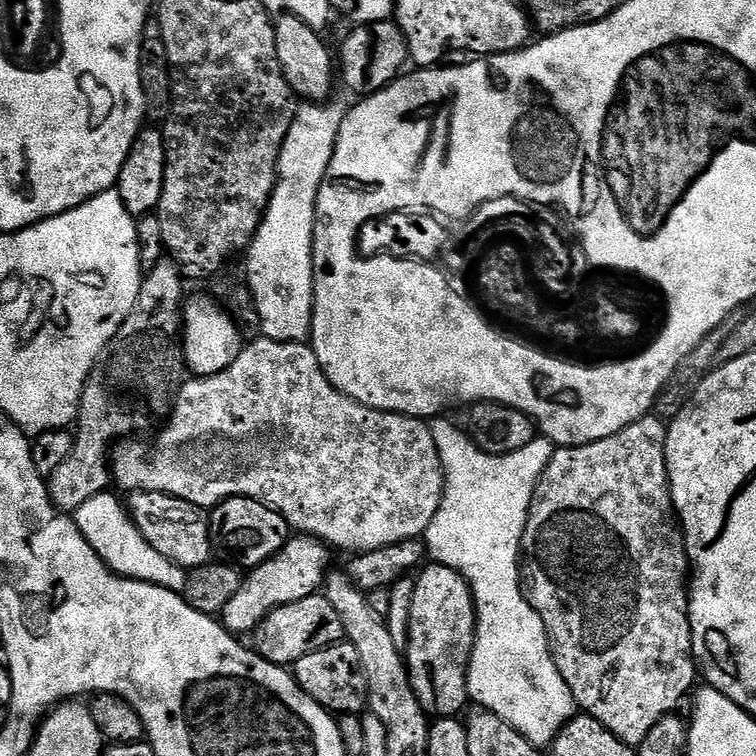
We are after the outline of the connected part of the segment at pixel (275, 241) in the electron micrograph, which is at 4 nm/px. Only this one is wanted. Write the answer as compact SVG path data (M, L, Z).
M335 98L329 99L327 102L308 102L303 106L295 109L292 125L284 139L284 145L280 151L280 161L276 163L276 188L272 191L272 197L268 200L268 209L265 210L260 221L260 228L256 232L256 237L252 239L252 243L246 249L246 257L248 256L248 278L246 285L253 294L253 302L256 304L257 312L261 316L261 326L259 331L265 340L277 340L278 342L286 342L287 344L298 344L307 341L312 335L312 303L314 302L314 274L312 273L312 231L314 230L314 222L316 221L316 199L318 198L318 190L322 186L322 178L326 174L326 170L330 166L330 158L336 149L336 139L340 133L340 127L344 121L346 111L345 105L340 105Z

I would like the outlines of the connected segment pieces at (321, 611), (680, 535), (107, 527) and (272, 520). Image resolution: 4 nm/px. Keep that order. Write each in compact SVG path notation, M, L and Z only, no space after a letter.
M317 594L270 610L270 614L266 614L266 618L257 626L254 639L255 651L264 660L281 666L295 666L306 654L314 654L314 650L341 643L345 635L334 606L330 606L330 602L322 594Z
M655 414L643 416L638 422L634 422L630 426L626 426L622 430L618 430L618 434L610 434L610 438L602 438L598 442L590 442L583 444L577 448L561 448L557 447L553 451L550 462L546 466L546 470L540 476L538 486L534 490L534 498L532 505L528 511L526 518L526 530L524 537L520 543L522 553L522 587L524 595L534 606L534 610L542 618L542 622L546 626L546 634L548 635L548 645L552 651L554 662L558 666L558 674L562 674L562 678L566 682L566 686L570 686L570 690L574 694L579 711L595 718L598 722L602 722L602 726L606 726L606 730L610 730L624 744L638 746L646 738L648 731L663 716L673 715L677 711L676 707L680 704L680 699L684 695L693 691L694 685L698 680L698 665L696 658L692 654L692 627L690 626L690 618L688 617L688 597L690 595L690 561L688 558L688 546L684 543L684 529L680 526L680 521L676 515L676 507L672 505L672 487L668 481L668 467L666 466L666 438L668 437L668 424L661 420Z
M108 490L99 492L88 502L82 502L82 506L74 513L76 526L86 542L104 560L104 565L111 568L117 576L150 582L171 592L183 593L188 572L170 562L170 558L162 558L162 554L158 554L158 550L154 550L154 546L150 546L150 542L142 538L138 526L128 514L125 501L111 496L110 493Z
M230 496L221 500L208 516L208 529L215 555L221 561L244 570L256 568L266 562L290 539L286 521L273 508L248 496Z

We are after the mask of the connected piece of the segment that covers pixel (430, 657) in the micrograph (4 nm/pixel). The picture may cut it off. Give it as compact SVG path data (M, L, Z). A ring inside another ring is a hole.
M433 563L431 567L425 567L415 577L416 589L410 602L410 622L406 645L408 677L422 710L428 713L429 717L456 718L461 715L459 712L463 713L470 704L468 663L476 641L476 604L472 600L472 588L461 572L455 572L437 563Z

